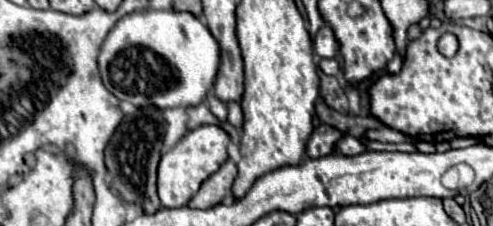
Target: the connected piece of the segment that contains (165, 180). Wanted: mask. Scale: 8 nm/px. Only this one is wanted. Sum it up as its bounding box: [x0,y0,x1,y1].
[157,125,229,209]

